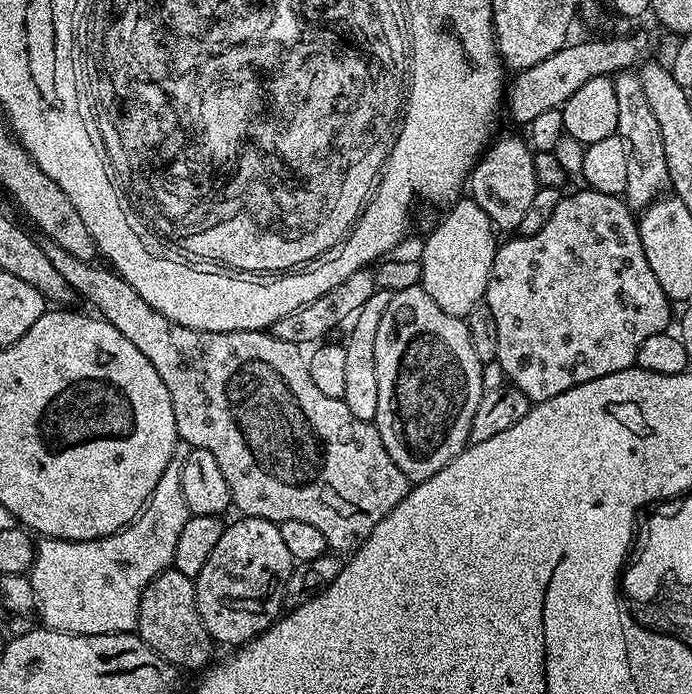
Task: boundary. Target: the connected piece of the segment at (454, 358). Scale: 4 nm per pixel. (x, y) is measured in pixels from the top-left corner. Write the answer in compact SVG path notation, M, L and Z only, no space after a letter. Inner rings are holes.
M420 284L410 286L406 290L393 292L386 311L382 314L382 322L378 322L378 334L374 334L374 366L378 370L378 414L374 423L382 438L382 446L386 446L390 458L394 458L398 470L402 470L402 474L406 474L409 481L428 480L434 474L438 474L438 470L442 470L442 466L450 463L463 448L468 447L470 422L474 422L474 410L478 410L478 402L485 393L484 365L481 364L478 354L474 354L474 346L470 342L470 330L467 323L461 317L446 314L446 310L442 310L442 306L438 306L438 302L434 302L434 298L430 298L430 294L426 294L426 290Z

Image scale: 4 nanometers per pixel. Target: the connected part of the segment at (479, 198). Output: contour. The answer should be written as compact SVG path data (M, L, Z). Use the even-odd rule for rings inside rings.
M506 136L496 143L493 141L469 173L468 179L469 197L491 218L493 227L502 232L519 229L522 217L539 187L535 155L528 142L516 136Z

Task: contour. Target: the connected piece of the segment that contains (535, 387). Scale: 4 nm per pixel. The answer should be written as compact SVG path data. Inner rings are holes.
M590 187L582 190L572 190L569 194L561 195L558 206L554 206L554 214L550 214L550 222L542 226L536 234L529 236L517 235L516 240L508 240L499 245L494 258L494 266L490 270L490 282L484 295L490 314L494 314L494 326L498 326L498 350L496 361L499 362L505 377L522 394L526 394L529 402L539 402L554 398L554 394L562 394L582 382L590 382L594 378L602 378L606 374L621 372L633 367L638 354L638 346L650 338L650 334L658 334L669 327L668 319L672 316L673 305L668 295L658 286L658 278L654 278L654 270L650 270L650 262L646 262L646 254L642 254L642 238L640 225L633 209L619 196L602 194Z

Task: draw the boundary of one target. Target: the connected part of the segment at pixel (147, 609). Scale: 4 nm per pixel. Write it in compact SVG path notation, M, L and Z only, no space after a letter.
M169 568L148 583L142 594L142 602L138 606L136 626L138 635L146 646L180 670L185 668L200 670L213 659L211 656L214 641L198 614L193 577L182 574L176 568Z

